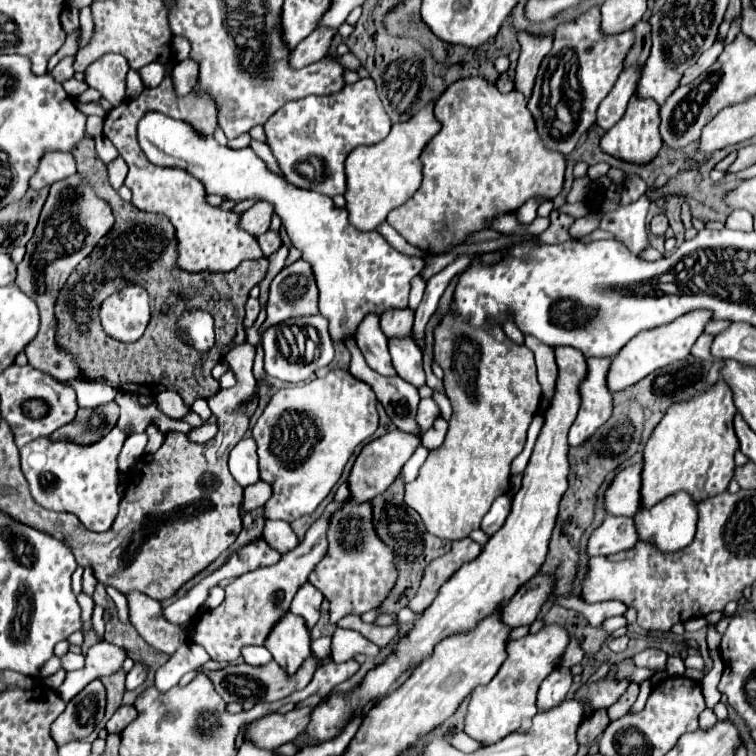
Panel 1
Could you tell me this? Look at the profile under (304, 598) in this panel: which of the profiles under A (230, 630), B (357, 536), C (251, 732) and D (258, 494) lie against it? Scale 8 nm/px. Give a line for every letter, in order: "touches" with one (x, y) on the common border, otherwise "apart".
A: touches (295, 594)
B: touches (316, 587)
C: apart
D: apart

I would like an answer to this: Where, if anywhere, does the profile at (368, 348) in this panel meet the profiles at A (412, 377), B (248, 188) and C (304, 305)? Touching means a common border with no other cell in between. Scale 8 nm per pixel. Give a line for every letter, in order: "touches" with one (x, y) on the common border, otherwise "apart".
A: touches (391, 357)
B: touches (363, 318)
C: apart

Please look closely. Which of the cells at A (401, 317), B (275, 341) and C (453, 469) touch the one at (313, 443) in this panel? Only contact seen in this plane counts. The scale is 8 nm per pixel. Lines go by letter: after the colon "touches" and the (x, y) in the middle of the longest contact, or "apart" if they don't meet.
A: apart
B: touches (300, 383)
C: apart

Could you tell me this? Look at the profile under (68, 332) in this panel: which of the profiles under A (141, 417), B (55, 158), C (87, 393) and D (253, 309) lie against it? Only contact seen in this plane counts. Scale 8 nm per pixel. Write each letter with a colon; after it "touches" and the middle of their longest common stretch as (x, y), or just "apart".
A: touches (127, 391)
B: touches (74, 161)
C: touches (97, 382)
D: touches (245, 313)

